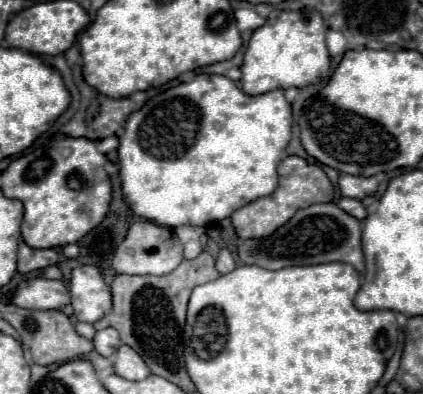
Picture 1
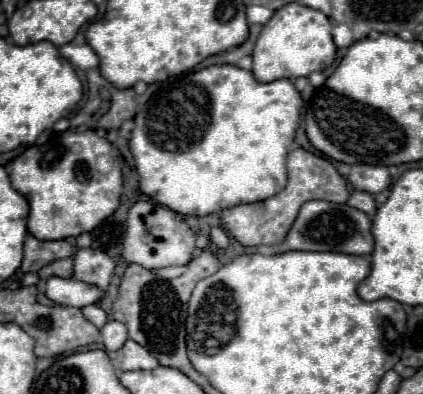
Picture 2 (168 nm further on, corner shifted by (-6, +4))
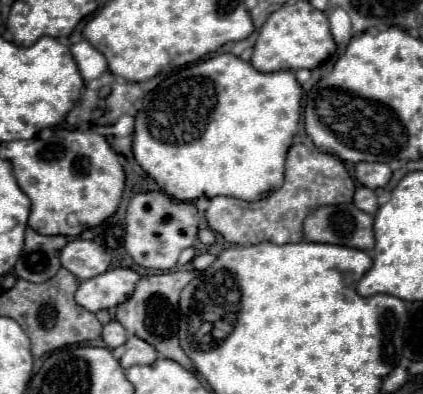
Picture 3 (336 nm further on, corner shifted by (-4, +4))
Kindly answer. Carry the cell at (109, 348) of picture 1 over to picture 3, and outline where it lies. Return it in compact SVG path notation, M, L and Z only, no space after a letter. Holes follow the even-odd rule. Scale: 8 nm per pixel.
M110 321L108 325L104 325L102 339L104 339L104 343L106 343L110 349L116 349L116 347L120 347L120 345L126 343L128 333L126 333L126 329L124 329L118 321Z

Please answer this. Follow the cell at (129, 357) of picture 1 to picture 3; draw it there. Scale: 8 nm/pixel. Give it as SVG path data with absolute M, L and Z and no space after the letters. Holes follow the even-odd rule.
M130 337L124 347L126 347L126 353L120 359L120 365L124 369L130 369L132 365L150 365L152 361L158 359L156 349L140 337Z

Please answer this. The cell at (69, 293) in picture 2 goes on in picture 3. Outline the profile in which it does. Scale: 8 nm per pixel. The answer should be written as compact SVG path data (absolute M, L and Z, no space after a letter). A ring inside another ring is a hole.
M110 269L88 281L80 281L76 303L92 313L118 307L132 295L138 279L140 275L132 269Z

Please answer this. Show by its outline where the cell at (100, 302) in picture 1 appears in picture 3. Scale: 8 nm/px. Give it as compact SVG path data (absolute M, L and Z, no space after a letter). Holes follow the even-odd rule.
M72 239L60 255L62 267L66 267L70 273L74 273L78 279L90 279L100 273L104 273L110 265L108 251L96 243L96 241L84 241L84 239Z

